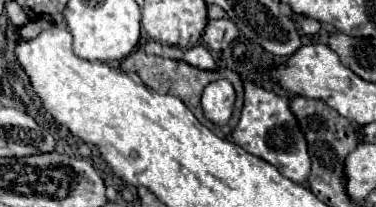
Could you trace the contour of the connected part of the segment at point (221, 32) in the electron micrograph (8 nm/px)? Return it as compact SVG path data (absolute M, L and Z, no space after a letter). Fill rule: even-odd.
M216 19L216 21L208 21L202 41L212 51L222 51L228 49L236 41L236 37L238 37L238 27L230 19Z

